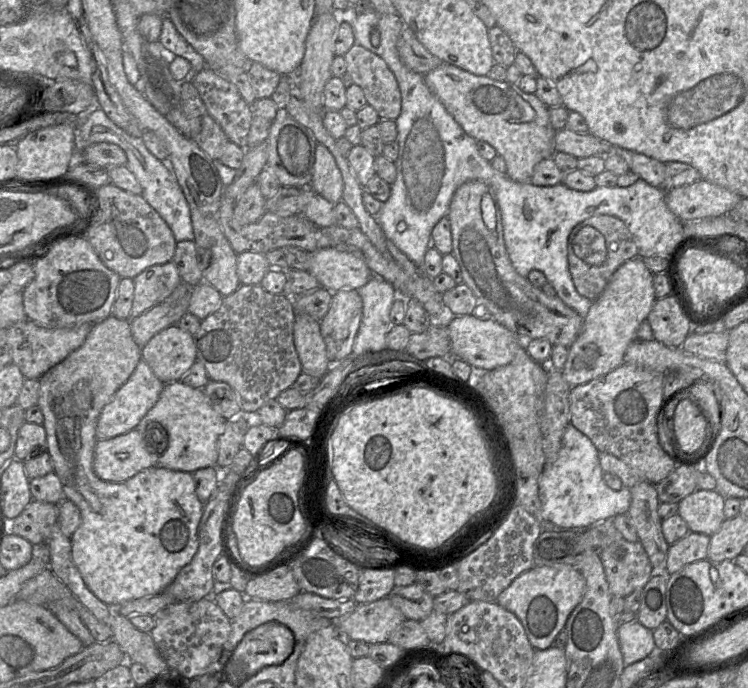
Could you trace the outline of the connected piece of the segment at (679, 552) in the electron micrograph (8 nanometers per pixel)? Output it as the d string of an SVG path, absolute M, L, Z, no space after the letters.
M689 532L682 539L670 544L666 557L668 573L671 575L692 562L708 559L709 544L710 536L696 532Z

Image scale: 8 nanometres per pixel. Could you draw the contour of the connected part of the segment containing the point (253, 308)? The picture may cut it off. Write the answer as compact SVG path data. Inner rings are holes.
M240 285L231 295L222 298L219 308L201 321L194 335L197 360L203 363L210 380L229 384L239 396L243 415L252 417L268 401L292 387L302 372L294 346L293 327L295 321L293 299L286 294L272 294L260 285Z

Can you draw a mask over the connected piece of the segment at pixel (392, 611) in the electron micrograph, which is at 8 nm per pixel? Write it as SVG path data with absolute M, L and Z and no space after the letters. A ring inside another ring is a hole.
M388 598L371 603L358 604L356 609L344 618L334 621L339 633L346 640L359 640L370 645L388 642L392 633L406 620L402 611Z

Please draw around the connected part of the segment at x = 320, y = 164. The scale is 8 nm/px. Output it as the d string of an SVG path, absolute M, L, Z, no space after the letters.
M317 144L310 185L316 193L336 204L342 199L343 178L333 155L322 144Z

